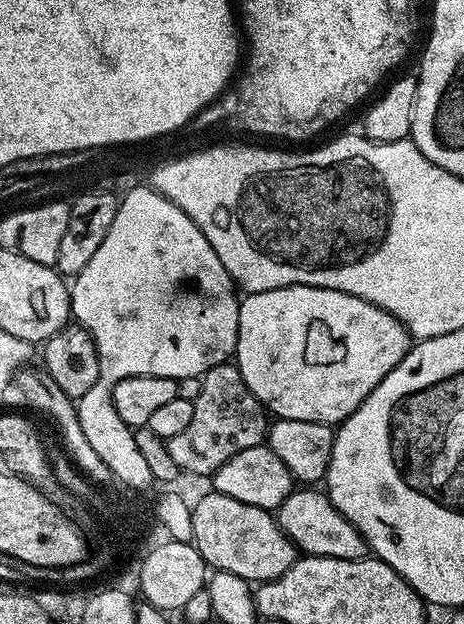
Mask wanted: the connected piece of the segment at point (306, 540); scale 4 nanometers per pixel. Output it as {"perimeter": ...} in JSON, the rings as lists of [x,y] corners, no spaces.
{"perimeter":[[[295,489],[283,504],[277,508],[279,527],[290,537],[291,542],[303,555],[320,555],[334,559],[362,559],[368,554],[369,548],[363,541],[363,534],[345,518],[333,505],[333,501],[323,489]]]}

